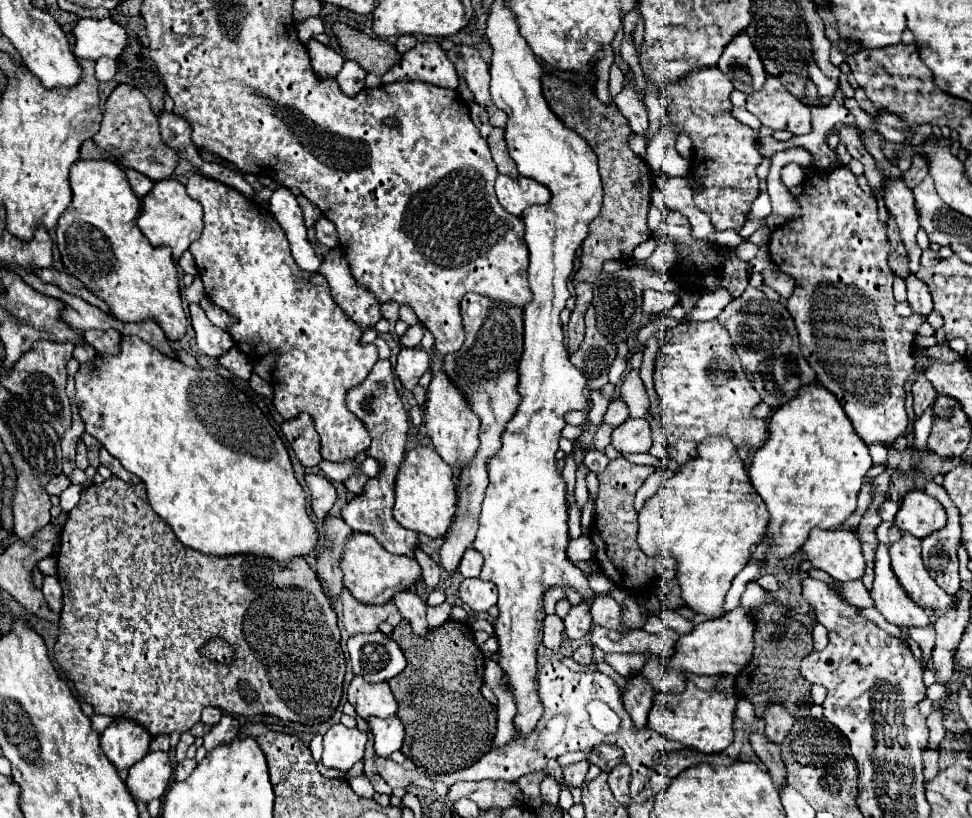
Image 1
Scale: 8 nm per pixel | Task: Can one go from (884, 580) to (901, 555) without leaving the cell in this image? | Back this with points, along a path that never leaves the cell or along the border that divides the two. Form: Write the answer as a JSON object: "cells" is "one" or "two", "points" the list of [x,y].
{"cells":"two","points":[[889,545],[888,552],[890,553],[893,573],[897,576],[897,581],[904,588],[905,593],[908,593],[908,596],[916,604]]}

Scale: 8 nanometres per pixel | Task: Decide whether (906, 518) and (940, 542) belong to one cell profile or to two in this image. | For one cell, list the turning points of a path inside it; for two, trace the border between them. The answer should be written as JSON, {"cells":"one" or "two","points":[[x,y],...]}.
{"cells":"two","points":[[921,541],[924,538],[927,538],[927,535],[935,534],[938,530],[943,530],[946,527],[946,513]]}

